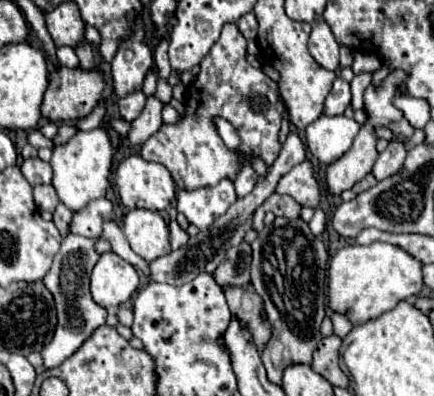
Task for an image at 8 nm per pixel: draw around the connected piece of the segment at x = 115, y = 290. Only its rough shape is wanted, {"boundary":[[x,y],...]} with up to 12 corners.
{"boundary":[[103,253],[91,273],[91,297],[111,309],[139,287],[137,271]]}

